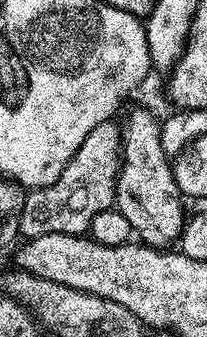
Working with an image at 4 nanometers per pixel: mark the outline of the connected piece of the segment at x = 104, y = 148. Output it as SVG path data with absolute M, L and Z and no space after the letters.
M104 121L88 133L87 139L80 145L79 151L71 159L71 163L63 169L63 173L53 184L45 188L30 190L26 194L24 209L21 211L19 232L25 239L47 234L84 234L91 221L99 213L112 208L116 200L117 177L123 160L123 137L120 126L112 121Z

